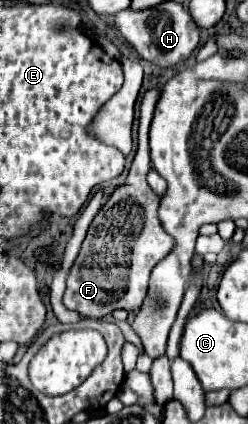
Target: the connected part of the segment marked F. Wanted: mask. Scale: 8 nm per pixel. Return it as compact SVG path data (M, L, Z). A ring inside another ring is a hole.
M159 89L145 93L141 101L139 123L139 149L135 153L127 183L115 189L109 201L93 219L83 247L67 275L67 289L63 303L69 311L77 311L85 319L101 319L115 309L139 311L149 287L151 269L173 249L175 239L161 229L157 219L159 197L147 185L147 171L151 169L149 157L149 125L159 99Z

